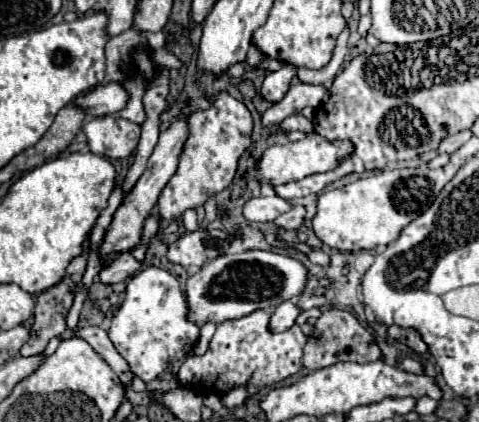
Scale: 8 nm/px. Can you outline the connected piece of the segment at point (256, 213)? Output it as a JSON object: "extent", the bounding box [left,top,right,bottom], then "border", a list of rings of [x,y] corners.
{"extent":[243,183,293,221],"border":[[[261,183],[261,197],[257,199],[249,199],[243,207],[243,215],[247,221],[275,221],[281,213],[289,211],[293,205],[285,199],[281,199],[276,195],[272,188],[266,183]]]}

